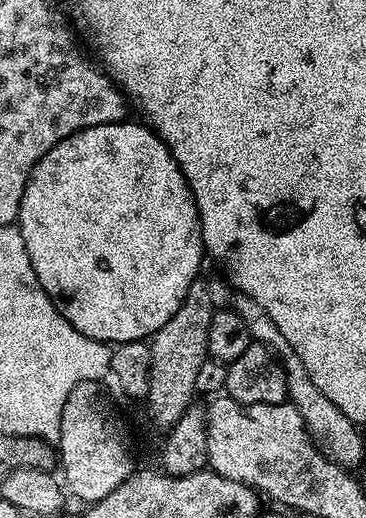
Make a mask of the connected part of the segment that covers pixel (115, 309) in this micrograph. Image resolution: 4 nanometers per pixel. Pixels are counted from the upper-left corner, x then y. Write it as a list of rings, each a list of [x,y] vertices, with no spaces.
[[[130,122],[86,127],[48,149],[26,182],[16,220],[32,269],[60,314],[84,337],[107,345],[153,337],[180,309],[204,260],[202,226],[184,173],[149,126]]]

